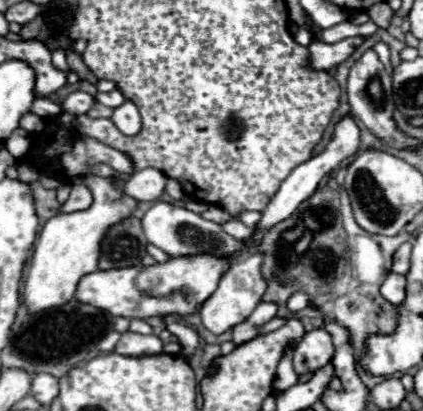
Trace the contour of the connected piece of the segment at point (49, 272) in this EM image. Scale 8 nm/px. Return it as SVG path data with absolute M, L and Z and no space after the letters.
M89 175L85 183L93 193L93 205L87 211L59 213L57 217L45 223L43 231L37 237L31 267L23 283L23 299L29 315L41 313L51 307L61 307L75 299L77 283L81 281L81 277L97 271L99 243L105 231L119 219L129 217L137 205L133 197L115 189L111 181L105 177Z

